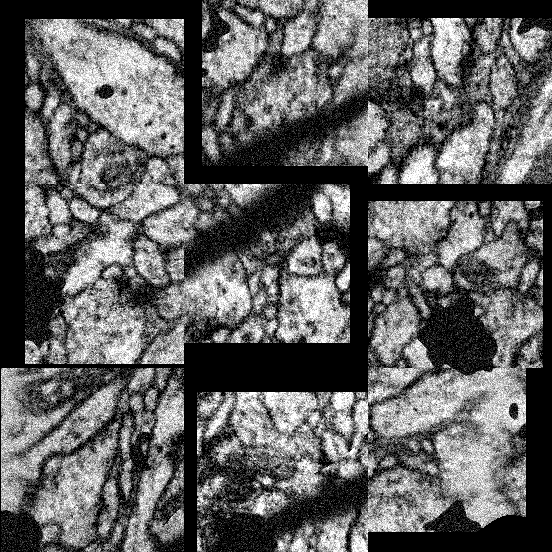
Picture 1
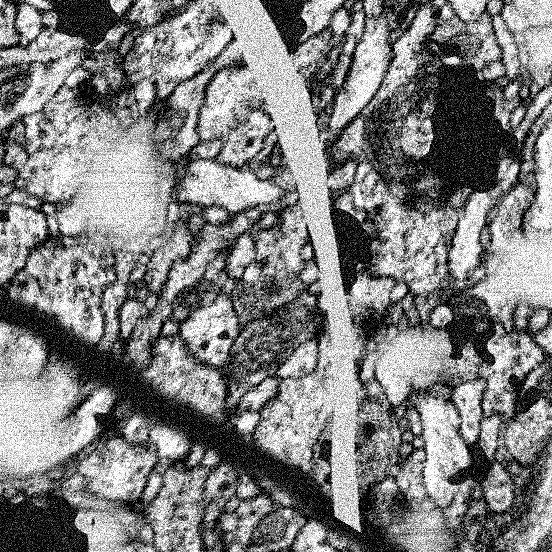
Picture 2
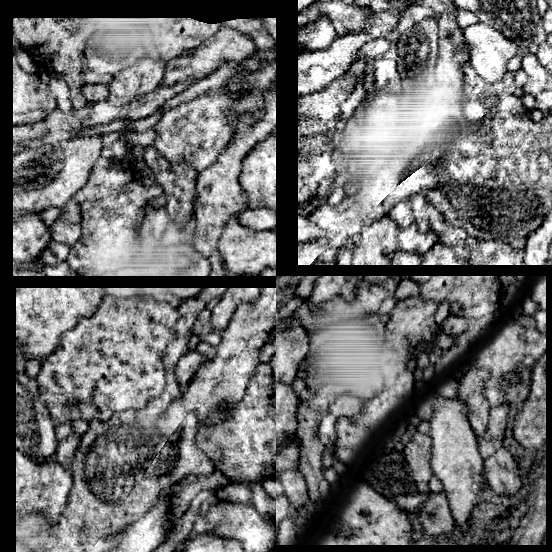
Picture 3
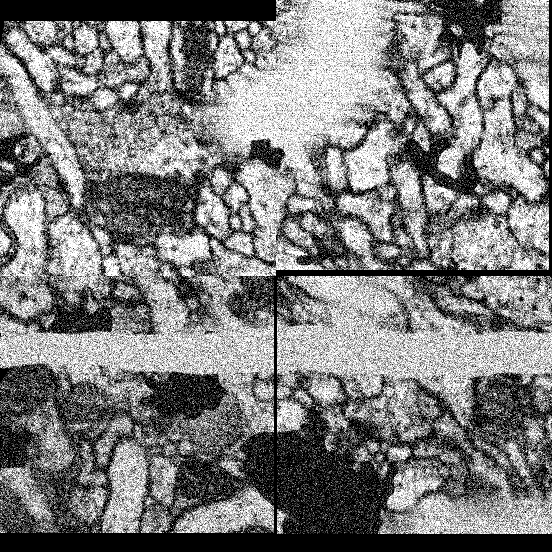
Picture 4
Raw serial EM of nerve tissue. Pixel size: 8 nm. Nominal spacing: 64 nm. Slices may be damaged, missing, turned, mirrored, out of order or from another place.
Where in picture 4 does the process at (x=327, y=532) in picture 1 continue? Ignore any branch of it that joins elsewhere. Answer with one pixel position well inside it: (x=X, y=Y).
(x=75, y=257)

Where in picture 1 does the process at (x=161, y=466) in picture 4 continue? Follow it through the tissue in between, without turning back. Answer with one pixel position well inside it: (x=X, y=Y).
(x=423, y=74)

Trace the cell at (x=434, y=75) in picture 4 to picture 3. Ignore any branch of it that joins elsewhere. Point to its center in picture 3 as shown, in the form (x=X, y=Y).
(x=155, y=161)

